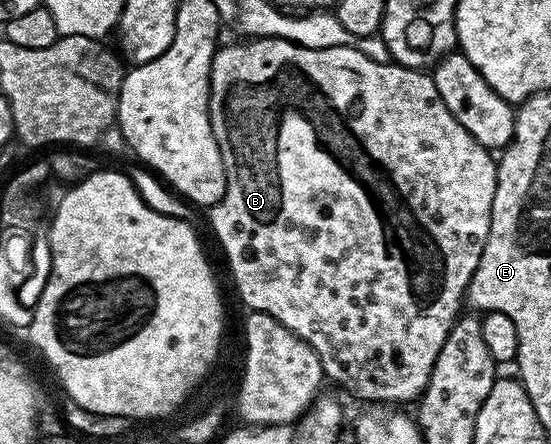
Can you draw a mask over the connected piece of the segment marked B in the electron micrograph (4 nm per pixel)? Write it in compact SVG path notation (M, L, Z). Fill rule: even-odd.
M257 37L245 40L245 42L245 45L226 46L225 44L216 53L213 53L212 70L208 76L208 118L214 126L216 142L220 145L222 163L226 171L226 191L220 202L211 206L210 209L210 213L212 213L212 233L220 240L220 245L224 248L224 257L228 260L228 269L232 272L232 281L236 284L241 299L249 305L247 308L251 312L268 313L278 323L282 323L282 327L286 327L291 333L298 335L298 339L305 341L318 355L318 359L324 368L325 378L329 382L334 381L341 385L350 396L357 397L360 401L368 401L364 403L415 402L428 386L432 368L438 359L438 351L442 351L442 347L446 343L446 335L452 330L452 324L461 312L460 301L462 305L468 292L470 279L482 259L482 251L490 231L490 215L492 214L494 191L496 190L497 162L494 160L493 154L482 148L478 139L474 139L474 135L470 135L470 131L466 131L466 127L462 127L462 123L458 123L458 119L454 119L454 115L450 115L450 107L446 107L446 103L442 103L442 95L438 95L438 87L432 82L431 76L427 72L407 69L406 66L395 63L378 63L374 59L362 55L362 51L355 49L353 45L311 49L277 37Z

